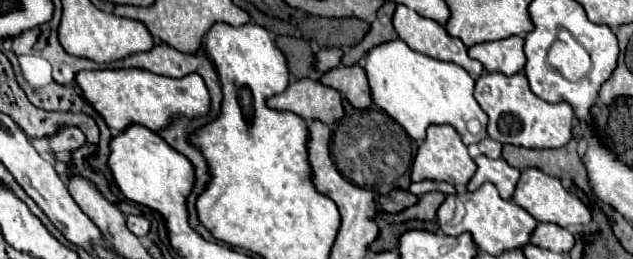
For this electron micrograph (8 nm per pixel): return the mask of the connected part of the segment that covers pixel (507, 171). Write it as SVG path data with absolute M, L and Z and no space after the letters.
M479 155L473 161L477 165L477 171L475 171L473 179L469 181L467 189L475 191L485 181L491 181L497 187L497 191L501 193L501 197L511 199L517 179L519 179L519 171L515 167L507 165L505 159L489 159L485 155Z

